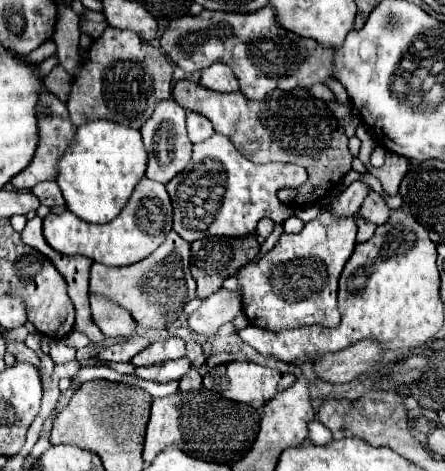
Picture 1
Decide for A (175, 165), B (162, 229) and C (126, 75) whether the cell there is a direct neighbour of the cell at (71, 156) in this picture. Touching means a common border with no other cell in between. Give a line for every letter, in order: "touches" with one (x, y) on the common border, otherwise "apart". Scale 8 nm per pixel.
A: touches (145, 151)
B: touches (109, 220)
C: touches (110, 120)

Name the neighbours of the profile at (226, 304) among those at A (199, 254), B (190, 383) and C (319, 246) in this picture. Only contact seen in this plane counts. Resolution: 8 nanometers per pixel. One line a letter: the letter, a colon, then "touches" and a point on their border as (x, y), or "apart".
A: touches (212, 293)
B: apart
C: touches (241, 301)

